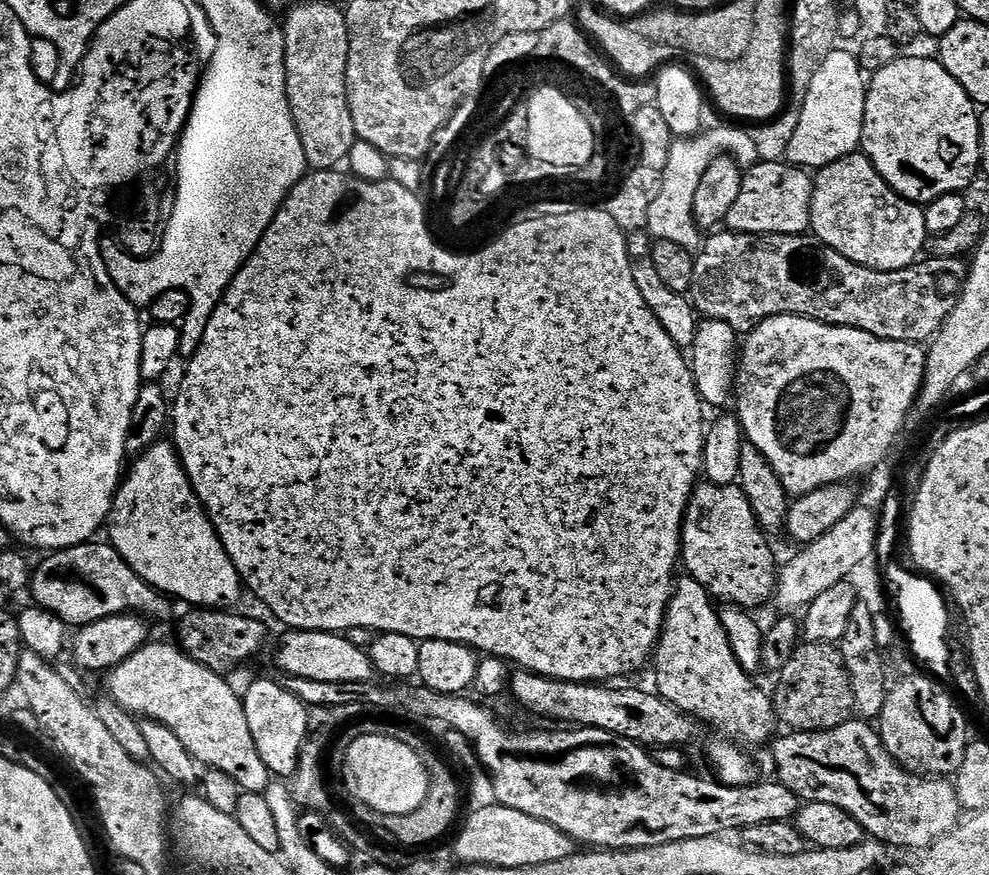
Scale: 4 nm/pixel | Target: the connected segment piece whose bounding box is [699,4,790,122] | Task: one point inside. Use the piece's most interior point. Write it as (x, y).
(752, 88)

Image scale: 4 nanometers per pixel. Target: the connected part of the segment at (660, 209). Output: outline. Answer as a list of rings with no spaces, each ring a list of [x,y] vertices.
[[[720,126],[694,137],[673,141],[667,164],[661,172],[662,183],[649,201],[647,210],[647,231],[653,239],[664,239],[684,248],[697,249],[702,242],[702,232],[693,218],[694,191],[698,190],[712,157],[732,155],[736,164],[745,171],[761,161],[749,131],[742,131],[738,126],[732,127],[736,128]]]

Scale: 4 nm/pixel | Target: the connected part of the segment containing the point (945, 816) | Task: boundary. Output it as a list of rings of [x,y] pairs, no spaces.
[[[853,718],[848,720],[844,725],[835,726],[834,729],[827,729],[824,732],[800,732],[792,730],[787,734],[789,736],[777,735],[770,744],[770,749],[772,748],[772,760],[776,763],[775,779],[788,787],[801,802],[829,804],[830,806],[838,806],[838,810],[846,810],[846,814],[850,814],[850,818],[857,820],[871,839],[878,840],[885,846],[893,844],[896,848],[919,848],[919,850],[925,850],[931,847],[936,840],[950,834],[961,823],[962,816],[960,815],[962,815],[962,809],[960,807],[960,798],[956,793],[955,783],[948,778],[933,778],[909,772],[907,768],[902,767],[886,750],[886,746],[880,740],[879,731],[871,723],[865,722],[860,718]]]

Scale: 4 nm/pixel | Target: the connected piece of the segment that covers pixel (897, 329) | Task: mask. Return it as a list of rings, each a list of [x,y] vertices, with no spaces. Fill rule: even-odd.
[[[716,230],[709,236],[712,237],[703,241],[695,257],[690,291],[694,307],[701,317],[729,323],[739,334],[751,332],[757,324],[769,320],[771,316],[805,316],[821,320],[824,324],[836,324],[840,328],[857,328],[874,334],[879,340],[920,344],[931,341],[940,331],[952,313],[952,305],[964,281],[968,279],[968,268],[960,258],[924,258],[909,268],[879,272],[850,262],[838,254],[838,250],[828,248],[811,234],[753,238],[741,232]]]

